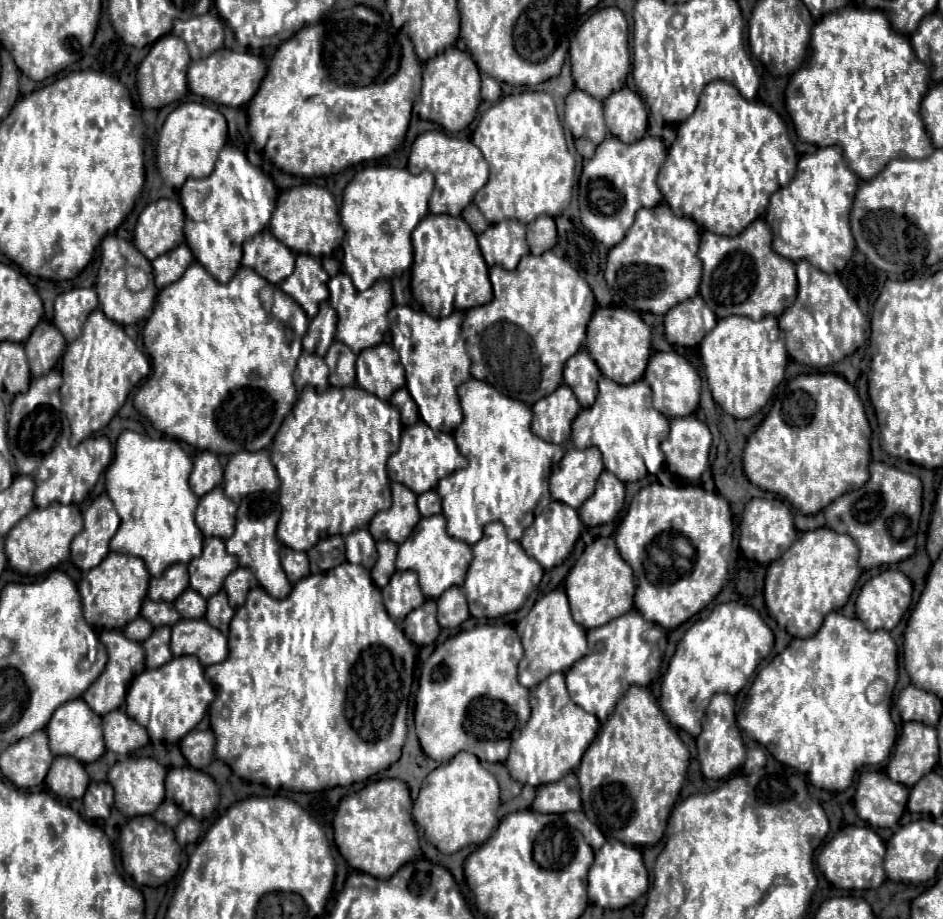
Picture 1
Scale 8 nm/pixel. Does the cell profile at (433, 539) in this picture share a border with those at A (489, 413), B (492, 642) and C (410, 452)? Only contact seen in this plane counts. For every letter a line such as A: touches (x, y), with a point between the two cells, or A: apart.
A: touches (450, 535)
B: apart
C: apart

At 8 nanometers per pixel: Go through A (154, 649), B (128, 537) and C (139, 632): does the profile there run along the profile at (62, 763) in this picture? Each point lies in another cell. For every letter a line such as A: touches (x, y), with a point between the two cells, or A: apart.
A: apart
B: apart
C: apart

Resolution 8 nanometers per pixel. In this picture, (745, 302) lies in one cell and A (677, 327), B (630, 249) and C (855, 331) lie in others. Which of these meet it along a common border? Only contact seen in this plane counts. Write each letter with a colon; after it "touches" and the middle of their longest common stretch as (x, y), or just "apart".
A: touches (708, 305)
B: touches (700, 262)
C: touches (796, 289)

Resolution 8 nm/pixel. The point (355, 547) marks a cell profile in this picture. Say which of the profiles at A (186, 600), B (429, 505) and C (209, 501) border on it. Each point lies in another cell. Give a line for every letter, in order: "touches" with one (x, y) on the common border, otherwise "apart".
A: apart
B: apart
C: apart

